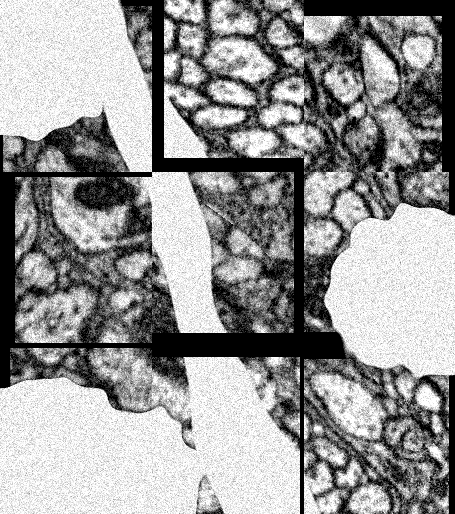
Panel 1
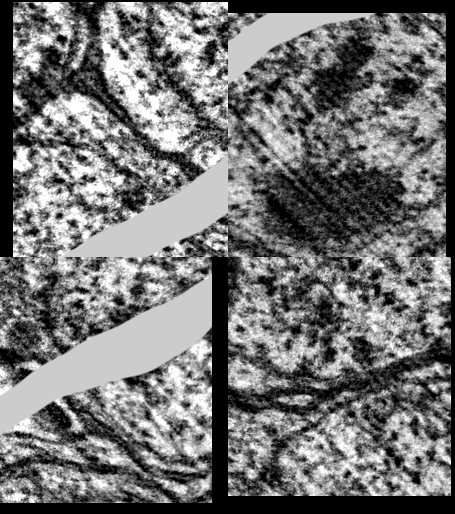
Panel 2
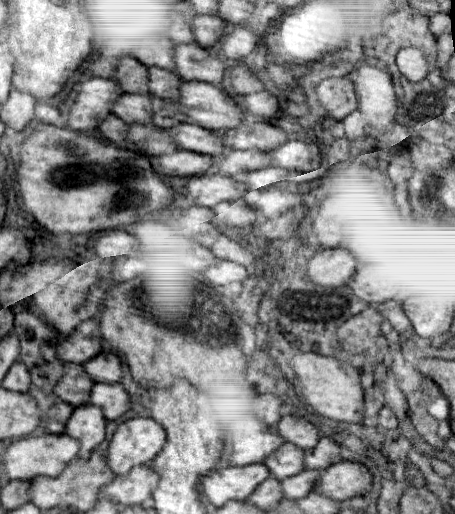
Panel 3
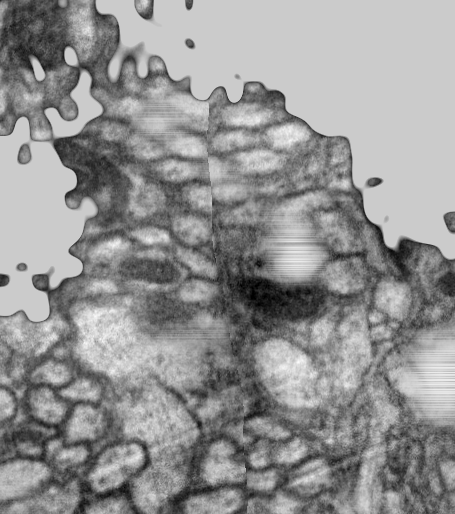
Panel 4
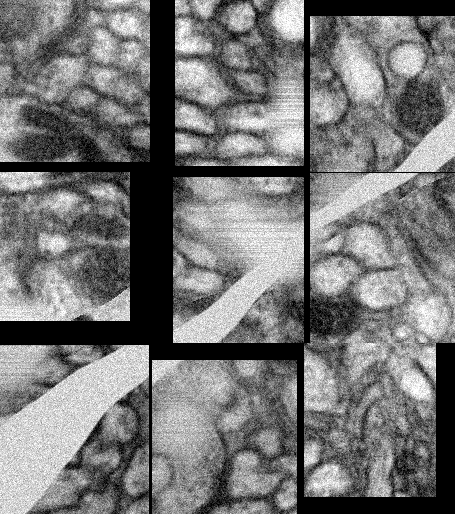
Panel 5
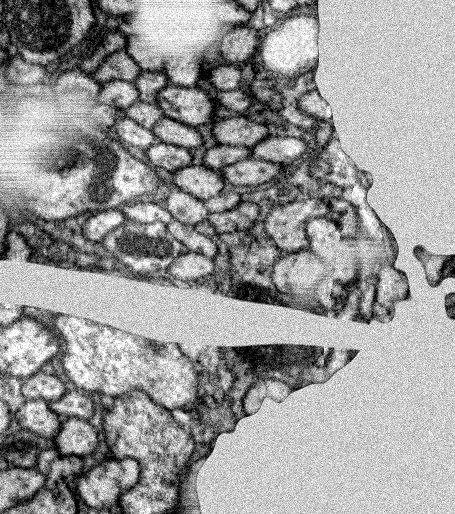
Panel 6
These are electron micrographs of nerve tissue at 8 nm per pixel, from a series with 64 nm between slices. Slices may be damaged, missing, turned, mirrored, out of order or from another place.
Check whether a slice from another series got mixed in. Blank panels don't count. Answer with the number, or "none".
2

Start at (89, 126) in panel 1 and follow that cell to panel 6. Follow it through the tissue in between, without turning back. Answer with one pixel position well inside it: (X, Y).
(103, 115)

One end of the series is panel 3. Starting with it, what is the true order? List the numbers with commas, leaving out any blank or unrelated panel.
3, 1, 5, 4, 6

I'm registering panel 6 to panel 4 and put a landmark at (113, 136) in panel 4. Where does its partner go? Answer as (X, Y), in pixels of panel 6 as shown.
(112, 121)

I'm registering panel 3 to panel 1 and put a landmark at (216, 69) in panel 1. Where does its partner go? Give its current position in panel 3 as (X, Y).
(177, 113)

